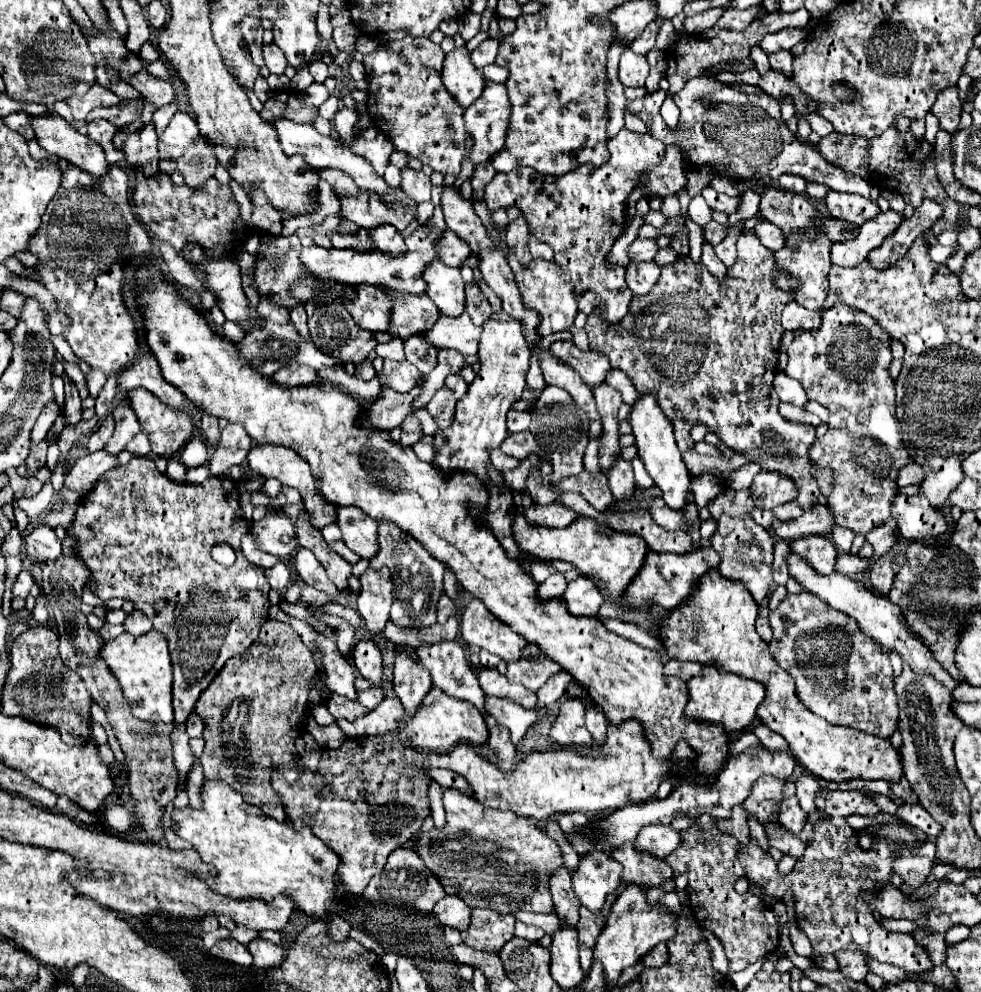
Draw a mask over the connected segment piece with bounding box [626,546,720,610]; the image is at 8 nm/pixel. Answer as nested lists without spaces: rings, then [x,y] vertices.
[[[712,546],[700,548],[692,552],[692,556],[680,556],[680,554],[658,554],[650,552],[646,558],[646,564],[642,566],[640,574],[634,578],[634,582],[626,590],[626,604],[640,606],[646,600],[652,600],[656,606],[662,606],[666,610],[672,610],[690,594],[690,578],[700,578],[708,568],[718,568],[720,556],[716,556]]]

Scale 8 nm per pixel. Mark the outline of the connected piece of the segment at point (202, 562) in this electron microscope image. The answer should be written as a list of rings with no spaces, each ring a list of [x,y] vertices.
[[[132,456],[132,460],[126,466],[108,470],[98,480],[96,488],[92,488],[92,492],[80,502],[76,510],[76,518],[68,530],[68,534],[80,532],[78,556],[90,568],[98,584],[96,596],[104,602],[110,598],[122,598],[132,602],[136,610],[144,612],[152,620],[154,630],[162,632],[168,640],[168,650],[174,668],[172,704],[174,704],[174,726],[176,726],[170,738],[174,742],[172,746],[174,764],[176,770],[180,772],[178,790],[184,788],[184,780],[196,760],[188,746],[190,738],[184,728],[186,718],[194,710],[200,692],[212,682],[212,678],[220,672],[226,660],[246,652],[248,646],[258,636],[262,624],[268,620],[270,584],[264,576],[264,568],[246,560],[246,580],[244,580],[244,568],[240,562],[234,562],[234,566],[224,568],[210,556],[210,548],[218,542],[228,542],[234,546],[234,550],[240,548],[240,540],[246,534],[248,522],[244,520],[238,522],[238,518],[232,518],[232,514],[242,514],[238,506],[238,486],[232,478],[212,476],[202,484],[182,486],[168,480],[162,472],[158,472],[154,460]]]

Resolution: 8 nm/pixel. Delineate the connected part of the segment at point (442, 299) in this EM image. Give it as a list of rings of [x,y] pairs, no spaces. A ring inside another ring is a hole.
[[[432,260],[424,268],[426,294],[448,316],[460,316],[464,312],[464,280],[460,268],[448,268],[440,260]]]

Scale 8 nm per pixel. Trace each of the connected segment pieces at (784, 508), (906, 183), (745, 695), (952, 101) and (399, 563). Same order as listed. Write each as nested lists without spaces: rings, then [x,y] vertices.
[[[792,500],[788,504],[782,504],[780,508],[774,508],[772,512],[778,520],[794,520],[794,518],[800,518],[804,514],[804,510],[800,508],[800,504],[796,504],[796,500]]]
[[[888,128],[888,132],[884,132],[882,136],[872,138],[872,140],[832,132],[820,140],[818,150],[828,162],[840,166],[842,170],[846,170],[850,174],[858,174],[864,180],[870,180],[878,188],[898,190],[904,196],[904,200],[908,204],[912,204],[914,208],[920,206],[920,200],[924,200],[924,198],[930,198],[930,200],[936,200],[938,204],[942,204],[944,216],[940,220],[936,220],[936,224],[932,226],[934,236],[938,236],[944,230],[958,228],[958,204],[938,184],[936,168],[934,168],[934,160],[932,160],[932,146],[926,144],[924,138],[918,140],[910,132],[900,136],[896,128]]]
[[[706,664],[702,676],[694,676],[688,680],[690,700],[684,708],[684,716],[698,722],[714,722],[722,724],[726,732],[744,732],[756,720],[756,708],[764,700],[764,684],[756,680],[748,680],[744,676],[736,676],[732,672],[722,672],[714,664]]]
[[[956,86],[939,91],[936,101],[930,109],[930,113],[939,119],[940,128],[950,134],[958,130],[960,112],[962,112],[962,104],[960,104]]]
[[[392,522],[378,524],[378,544],[380,544],[378,558],[386,560],[390,556],[390,572],[394,582],[394,604],[390,612],[392,622],[410,628],[436,624],[436,602],[444,590],[442,588],[444,564],[434,560],[418,540],[414,540],[408,532],[404,532],[400,526]]]

